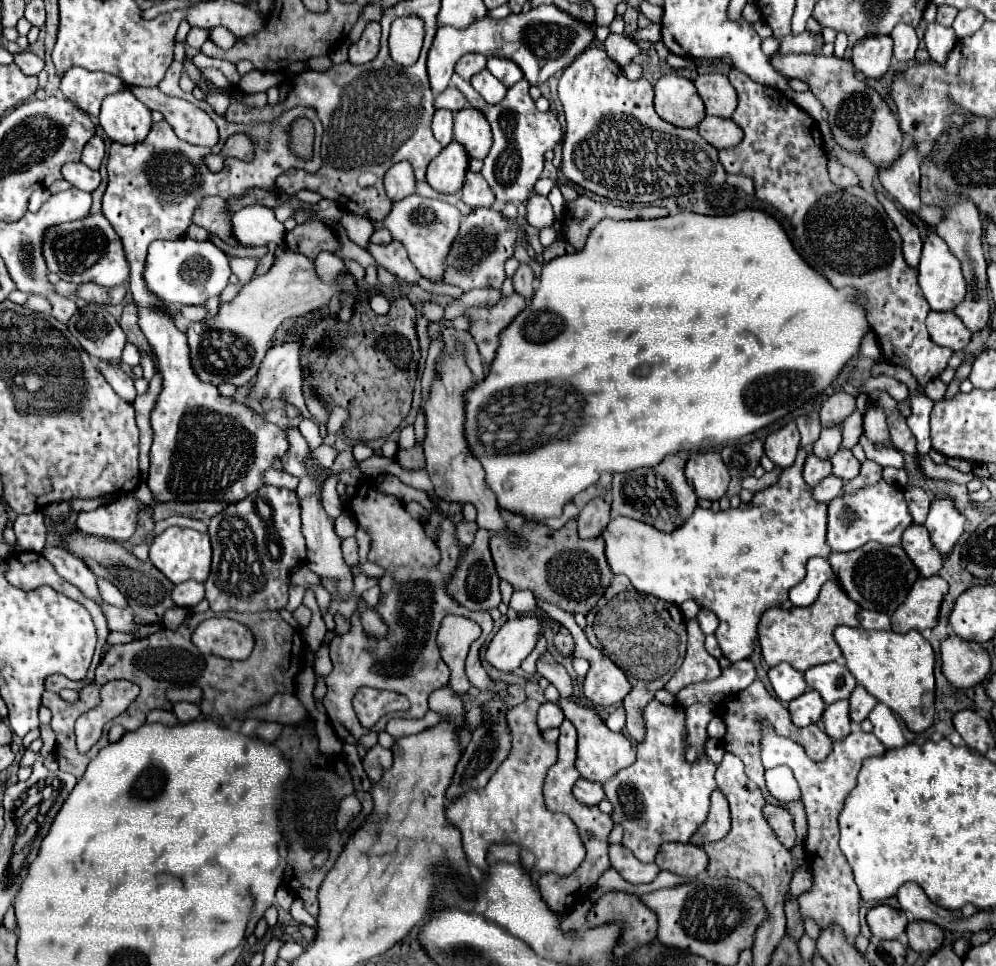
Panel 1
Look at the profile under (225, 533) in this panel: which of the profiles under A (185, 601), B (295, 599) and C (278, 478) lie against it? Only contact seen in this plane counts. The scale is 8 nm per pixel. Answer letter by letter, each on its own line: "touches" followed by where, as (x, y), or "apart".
A: touches (204, 590)
B: touches (287, 596)
C: touches (280, 487)

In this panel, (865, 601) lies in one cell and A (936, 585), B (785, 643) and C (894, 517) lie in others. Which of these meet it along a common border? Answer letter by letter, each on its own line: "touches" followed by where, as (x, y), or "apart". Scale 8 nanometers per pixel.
A: touches (905, 597)
B: touches (848, 595)
C: touches (866, 543)

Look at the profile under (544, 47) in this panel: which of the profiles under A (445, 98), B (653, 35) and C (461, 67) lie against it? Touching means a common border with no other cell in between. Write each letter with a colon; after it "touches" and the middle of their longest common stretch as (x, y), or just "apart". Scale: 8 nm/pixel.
A: touches (442, 90)
B: apart
C: touches (467, 53)

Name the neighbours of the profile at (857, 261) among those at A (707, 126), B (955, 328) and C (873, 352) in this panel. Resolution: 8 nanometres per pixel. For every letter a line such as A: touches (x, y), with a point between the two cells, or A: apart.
A: touches (742, 138)
B: touches (930, 336)
C: touches (877, 344)

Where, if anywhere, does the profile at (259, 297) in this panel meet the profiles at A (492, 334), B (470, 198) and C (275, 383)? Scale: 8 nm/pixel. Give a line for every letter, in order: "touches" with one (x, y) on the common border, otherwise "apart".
A: apart
B: apart
C: touches (261, 363)

